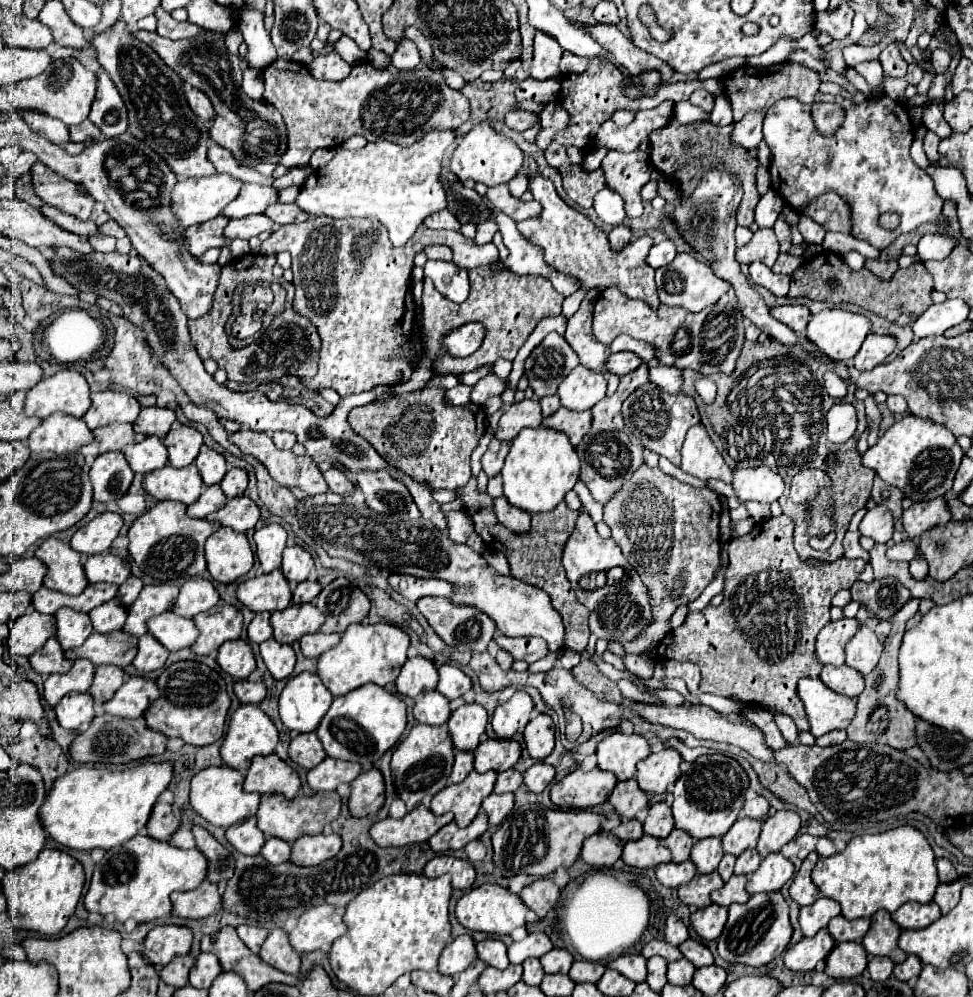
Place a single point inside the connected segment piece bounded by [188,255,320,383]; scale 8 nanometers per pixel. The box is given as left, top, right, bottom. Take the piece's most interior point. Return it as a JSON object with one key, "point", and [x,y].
{"point":[287,347]}

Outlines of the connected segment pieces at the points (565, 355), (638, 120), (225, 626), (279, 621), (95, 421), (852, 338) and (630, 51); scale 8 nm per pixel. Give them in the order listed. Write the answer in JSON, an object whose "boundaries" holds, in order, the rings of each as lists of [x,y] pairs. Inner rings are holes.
{"boundaries":[[[[552,331],[544,337],[544,341],[530,353],[530,357],[526,359],[526,377],[530,381],[530,387],[534,389],[536,397],[544,397],[544,395],[552,395],[556,393],[560,381],[578,365],[578,355],[574,353],[574,349],[570,349],[570,345],[566,345],[566,339]]],[[[664,101],[654,109],[648,111],[636,111],[634,121],[626,127],[618,127],[612,121],[606,121],[600,125],[596,133],[596,145],[606,149],[618,149],[618,151],[634,151],[640,147],[640,143],[648,141],[652,131],[662,129],[674,115],[674,103]]],[[[220,601],[214,609],[206,613],[198,613],[194,623],[200,629],[200,637],[192,645],[196,655],[210,655],[214,653],[224,641],[238,639],[242,631],[242,613],[224,601]]],[[[314,603],[290,605],[284,611],[274,611],[270,619],[274,629],[274,639],[288,645],[298,641],[306,633],[316,633],[322,621],[324,617]]],[[[118,391],[92,393],[92,407],[82,417],[90,429],[110,423],[134,423],[140,413],[140,403],[134,395]]],[[[822,311],[812,315],[806,337],[830,359],[850,361],[866,335],[870,333],[872,323],[868,317],[850,311]]],[[[570,21],[570,25],[592,35],[592,39],[596,39],[606,51],[610,51],[614,55],[614,59],[630,75],[638,75],[642,71],[656,69],[662,73],[662,81],[668,81],[674,73],[664,61],[658,61],[658,57],[654,57],[654,55],[638,49],[636,45],[632,45],[632,41],[616,25],[598,25],[598,23],[596,25],[584,25],[580,21]]]]}

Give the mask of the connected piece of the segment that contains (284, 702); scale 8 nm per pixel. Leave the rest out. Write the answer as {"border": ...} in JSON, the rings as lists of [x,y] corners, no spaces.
{"border":[[[310,671],[290,677],[278,701],[282,723],[296,733],[316,731],[330,705],[332,693],[322,685],[322,679]]]}

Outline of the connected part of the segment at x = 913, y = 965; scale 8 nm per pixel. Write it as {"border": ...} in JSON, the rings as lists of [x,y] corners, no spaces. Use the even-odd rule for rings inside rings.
{"border":[[[908,955],[904,963],[898,963],[894,967],[894,977],[900,981],[910,981],[912,977],[920,975],[920,971],[922,971],[922,961],[918,961],[918,957],[914,955]]]}

